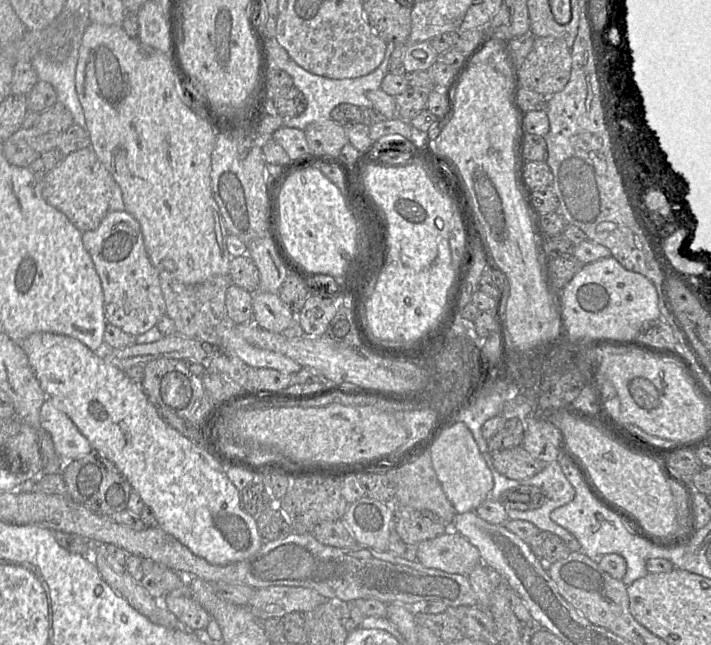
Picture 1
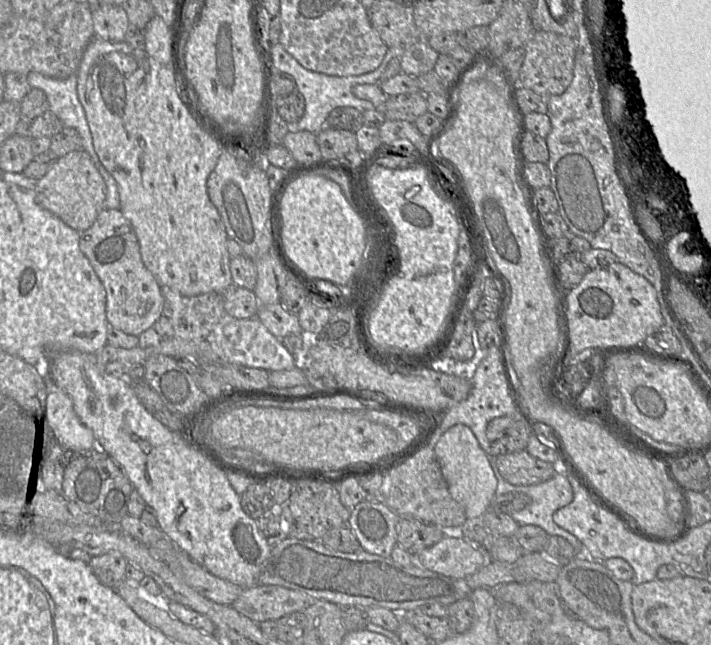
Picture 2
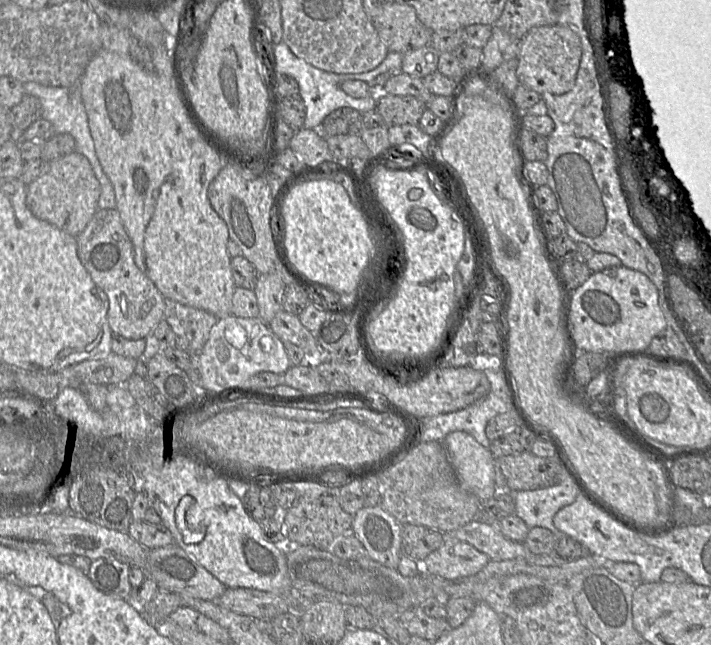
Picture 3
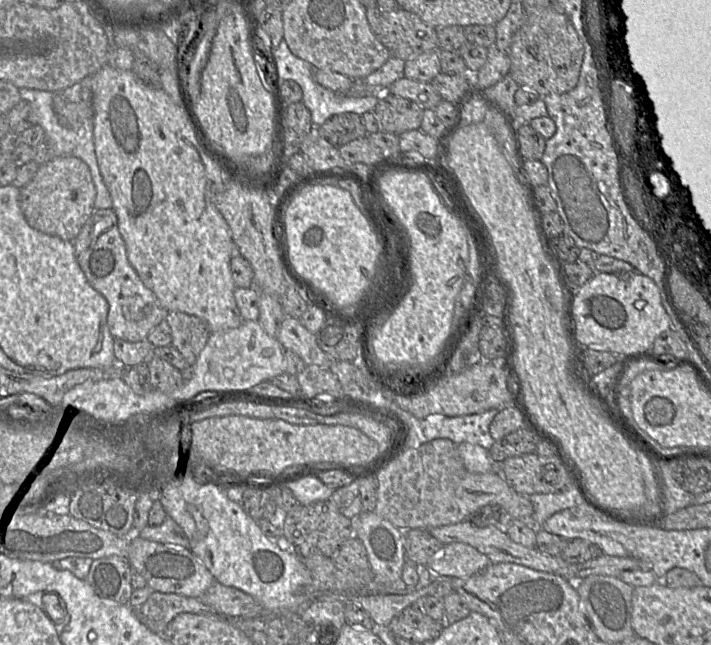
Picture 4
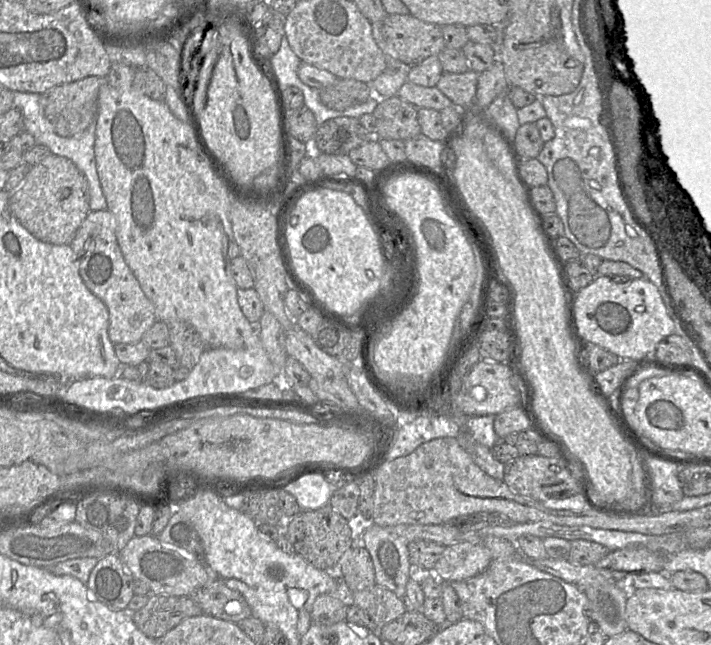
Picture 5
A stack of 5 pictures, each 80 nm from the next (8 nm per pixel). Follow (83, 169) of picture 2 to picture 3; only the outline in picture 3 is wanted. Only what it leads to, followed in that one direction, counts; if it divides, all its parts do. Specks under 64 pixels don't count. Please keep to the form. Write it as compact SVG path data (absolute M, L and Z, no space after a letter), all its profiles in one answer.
M76 151L48 163L47 170L27 185L26 203L32 214L78 237L98 208L101 186L89 160Z

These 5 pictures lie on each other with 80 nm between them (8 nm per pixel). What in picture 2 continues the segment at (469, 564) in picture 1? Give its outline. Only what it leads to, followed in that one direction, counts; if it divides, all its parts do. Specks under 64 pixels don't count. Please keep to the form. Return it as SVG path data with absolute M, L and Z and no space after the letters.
M444 536L418 553L424 568L451 578L465 579L488 562L488 553L464 537Z

